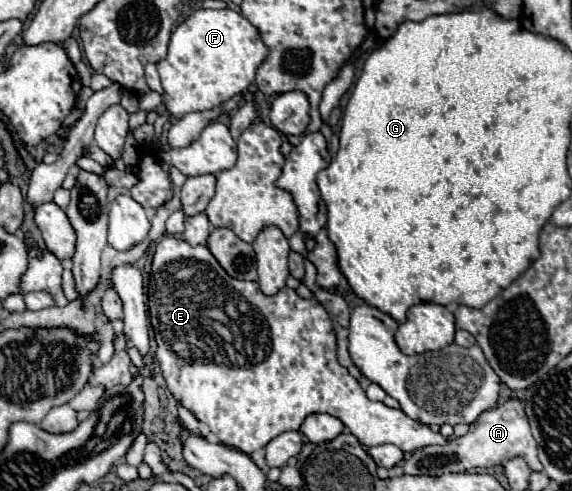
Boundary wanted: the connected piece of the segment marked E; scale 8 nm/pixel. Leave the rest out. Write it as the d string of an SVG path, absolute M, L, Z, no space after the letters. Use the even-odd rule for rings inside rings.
M163 236L155 248L149 280L149 316L157 340L157 360L167 388L189 408L197 420L209 424L221 444L251 454L267 446L287 430L299 430L309 414L325 412L343 420L345 428L365 446L391 442L403 452L413 452L431 444L447 444L427 424L411 420L403 410L371 402L359 382L337 362L335 330L325 308L315 300L303 300L295 290L285 288L275 296L263 296L257 282L231 278L213 258L207 246L189 246L177 236ZM235 306L251 322L235 322Z

